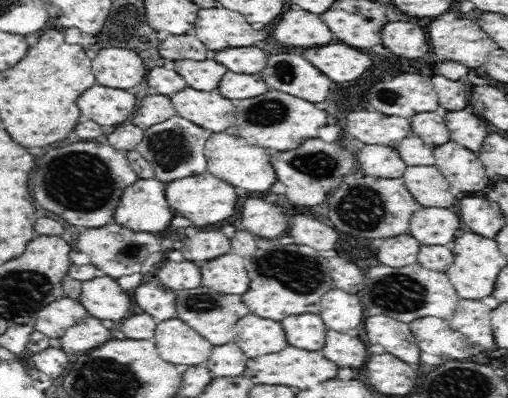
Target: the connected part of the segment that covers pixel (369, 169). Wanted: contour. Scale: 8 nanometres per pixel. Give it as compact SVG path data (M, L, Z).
M381 144L365 145L357 154L363 174L383 178L399 178L403 176L407 165L400 158L394 147Z

